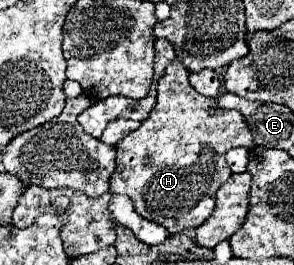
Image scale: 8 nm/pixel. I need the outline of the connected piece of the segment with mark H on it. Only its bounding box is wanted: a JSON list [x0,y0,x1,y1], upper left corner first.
[110,59,252,235]

